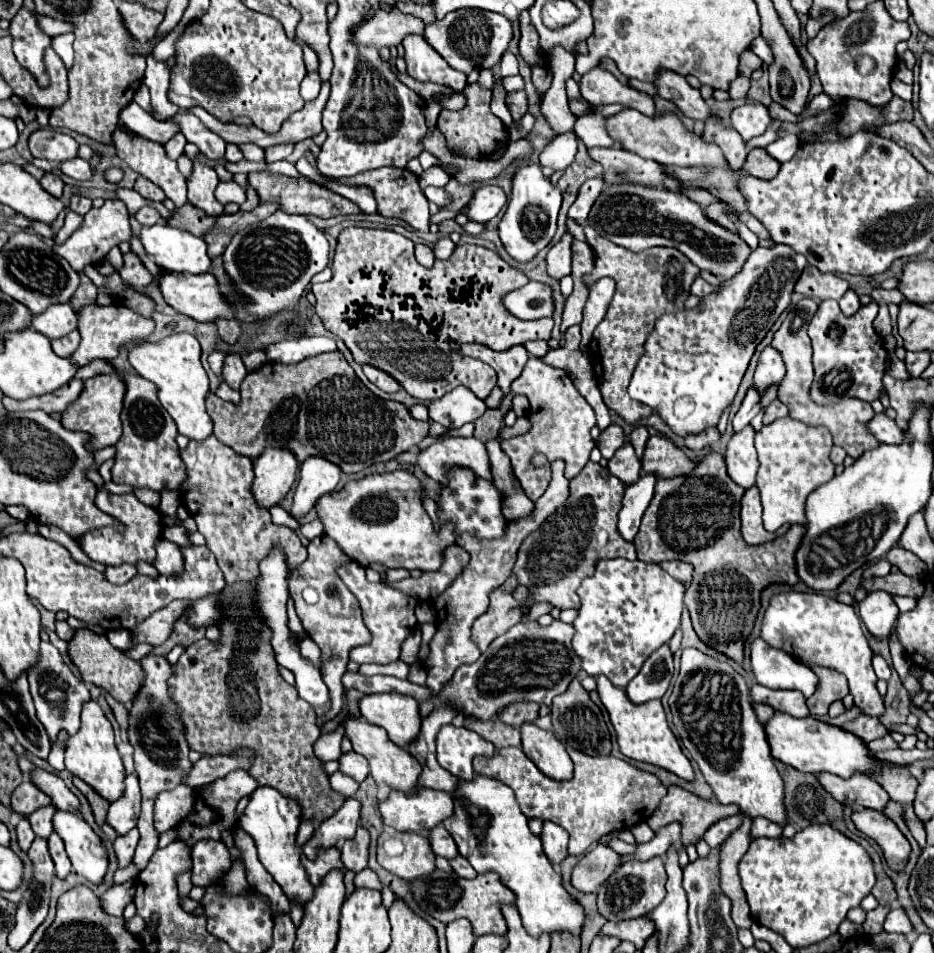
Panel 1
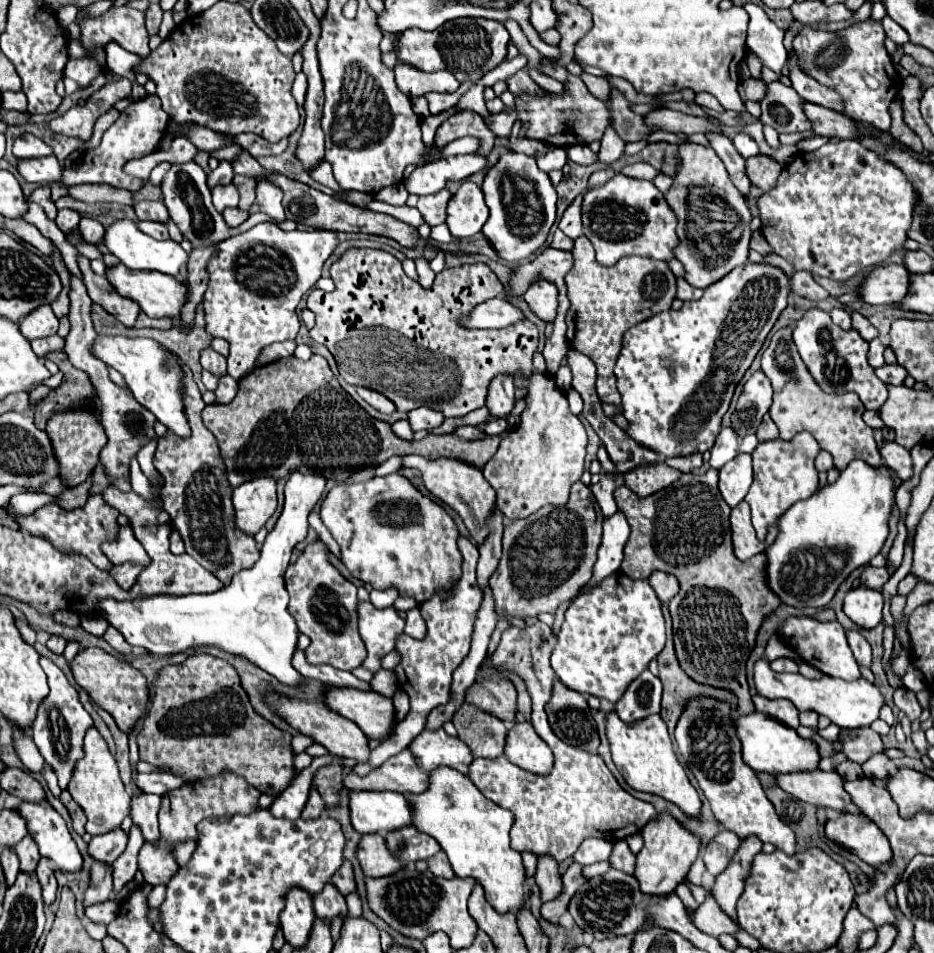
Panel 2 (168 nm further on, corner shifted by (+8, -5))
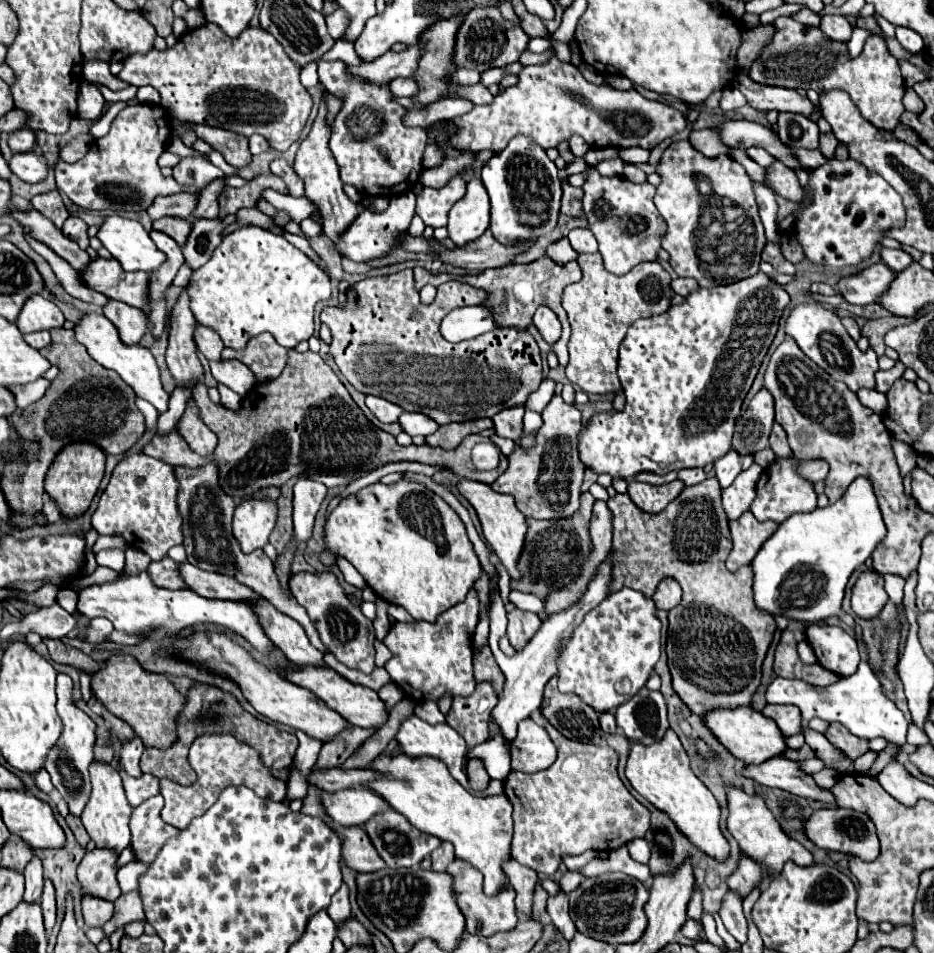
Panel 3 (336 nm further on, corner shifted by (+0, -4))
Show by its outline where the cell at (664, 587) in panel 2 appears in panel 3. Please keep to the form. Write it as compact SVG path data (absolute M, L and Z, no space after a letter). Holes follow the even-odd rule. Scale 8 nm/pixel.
M664 578L652 596L656 608L660 610L672 610L674 606L680 604L680 598L682 598L682 588L672 578Z

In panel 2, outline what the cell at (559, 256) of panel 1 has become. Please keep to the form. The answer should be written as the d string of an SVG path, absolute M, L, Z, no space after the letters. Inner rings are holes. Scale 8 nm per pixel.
M534 281L530 289L524 293L524 299L528 301L530 309L542 319L542 321L552 321L556 317L556 307L558 307L558 289L550 281Z

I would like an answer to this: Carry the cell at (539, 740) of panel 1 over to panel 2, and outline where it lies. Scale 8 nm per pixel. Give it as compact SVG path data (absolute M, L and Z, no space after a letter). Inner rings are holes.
M518 721L506 735L504 755L524 771L546 775L554 767L550 747L536 735L528 721Z

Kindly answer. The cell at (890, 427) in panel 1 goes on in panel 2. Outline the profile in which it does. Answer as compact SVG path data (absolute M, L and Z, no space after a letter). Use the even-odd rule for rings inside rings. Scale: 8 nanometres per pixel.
M882 441L880 455L882 455L884 463L888 463L888 467L892 467L902 481L912 477L912 459L910 459L908 449L900 447L894 441Z

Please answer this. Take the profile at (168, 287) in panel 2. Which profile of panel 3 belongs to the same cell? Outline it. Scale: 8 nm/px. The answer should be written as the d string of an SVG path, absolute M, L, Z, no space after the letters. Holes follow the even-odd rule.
M94 258L90 264L78 272L82 284L104 294L106 298L120 300L134 308L146 308L148 298L148 274L146 272L126 272L114 258Z

